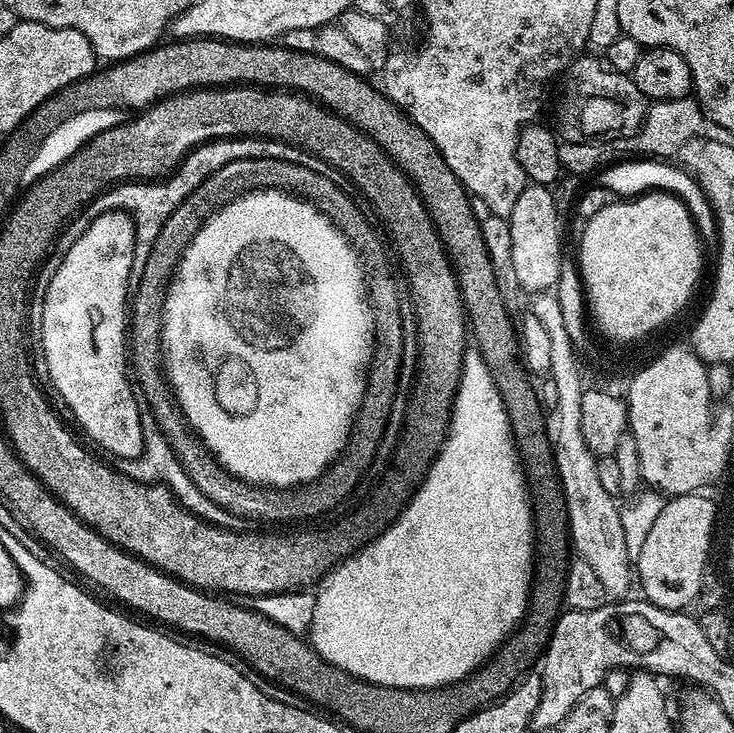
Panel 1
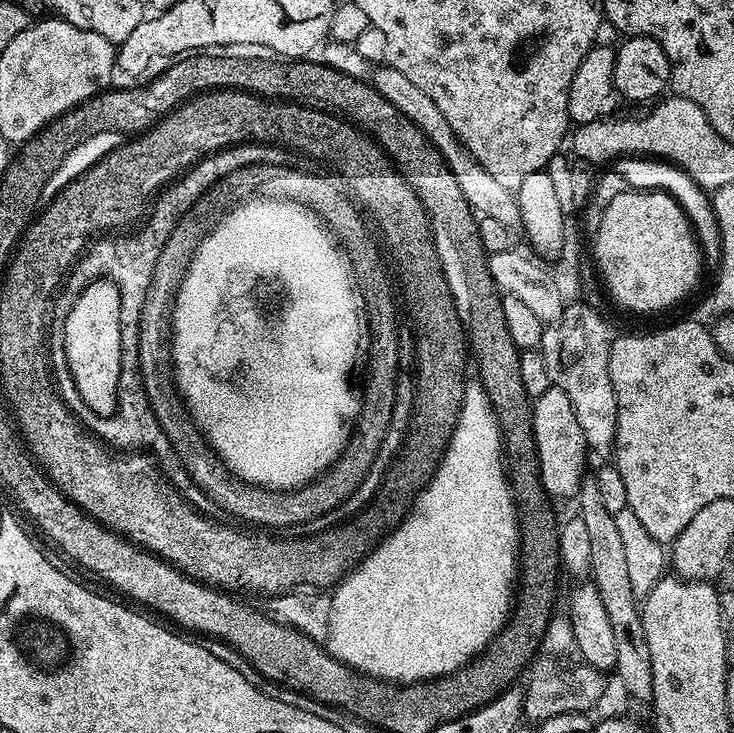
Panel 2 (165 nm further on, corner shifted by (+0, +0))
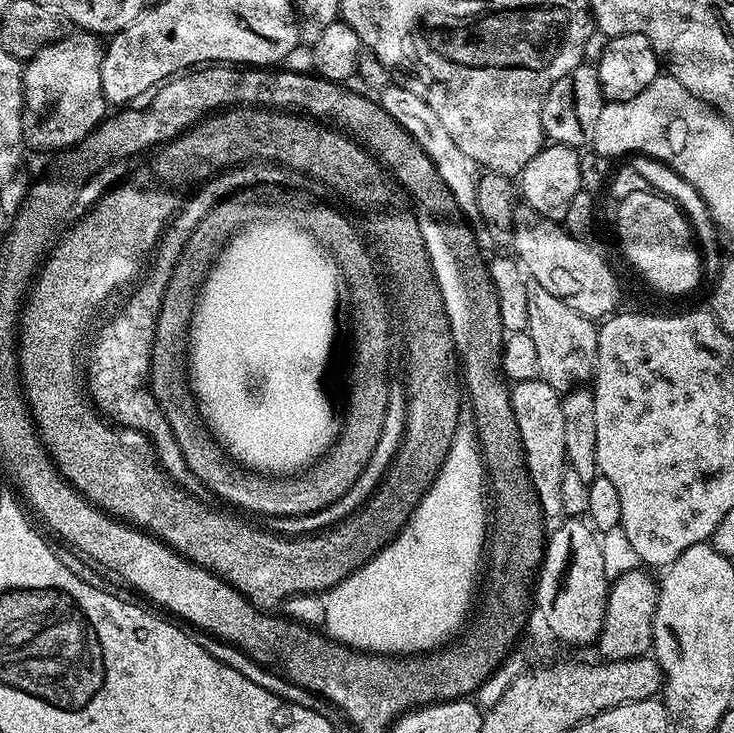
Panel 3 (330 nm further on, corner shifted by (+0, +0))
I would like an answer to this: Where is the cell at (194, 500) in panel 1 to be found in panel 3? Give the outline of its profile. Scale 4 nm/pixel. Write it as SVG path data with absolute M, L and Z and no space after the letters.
M263 160L234 164L231 168L225 168L223 172L205 180L181 203L172 217L172 223L160 235L160 243L157 244L147 269L148 277L146 272L143 279L131 289L132 297L125 302L124 309L113 320L99 325L100 333L88 352L86 392L91 403L119 427L133 428L144 433L152 441L161 470L177 486L185 488L195 500L205 502L213 499L212 491L198 479L194 470L186 466L186 458L182 455L182 449L178 447L178 438L174 438L174 430L170 430L170 422L166 422L166 414L162 414L162 406L158 406L152 387L148 385L154 326L158 322L162 296L166 294L166 282L170 282L170 274L174 274L174 266L178 266L178 258L182 258L182 249L186 247L190 234L194 234L194 230L197 229L198 222L202 222L202 218L206 218L206 214L210 214L210 210L214 210L214 206L222 203L227 196L241 192L243 188L261 188L263 184L304 184L304 188L312 188L312 192L319 195L323 194L325 189L321 180L315 180L305 172L295 172L293 168L286 168L283 164Z

